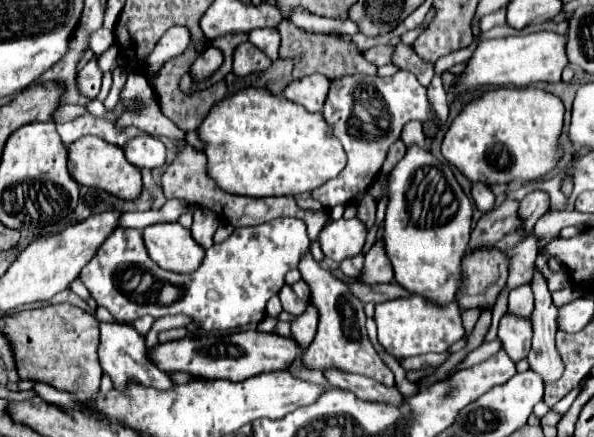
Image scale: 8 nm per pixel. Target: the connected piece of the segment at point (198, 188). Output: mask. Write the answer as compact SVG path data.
M185 142L183 150L177 152L177 156L173 158L173 162L167 166L167 170L161 176L161 188L165 192L165 198L179 198L187 204L195 204L199 208L207 208L213 210L219 218L227 220L229 224L233 224L235 228L239 226L257 226L263 222L269 222L273 218L279 216L295 216L301 218L307 224L307 234L311 238L311 242L315 242L315 238L319 236L325 220L327 220L327 212L311 212L311 210L303 210L297 206L295 198L291 196L279 196L279 198L249 198L249 196L235 196L235 194L227 194L221 188L217 188L217 184L213 180L209 180L207 172L205 172L205 154L199 152L197 148L193 148L191 144Z

